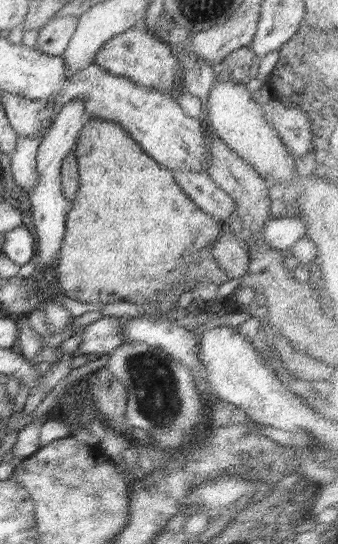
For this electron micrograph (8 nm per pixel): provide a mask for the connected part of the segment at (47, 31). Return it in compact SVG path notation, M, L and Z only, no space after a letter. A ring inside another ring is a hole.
M77 16L52 19L39 31L37 44L33 48L48 56L62 56L76 32L79 20Z

